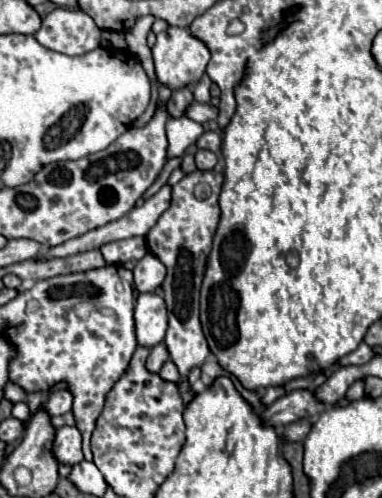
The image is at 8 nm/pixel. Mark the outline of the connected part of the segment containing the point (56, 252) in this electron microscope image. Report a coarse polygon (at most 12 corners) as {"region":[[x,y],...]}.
{"region":[[171,186],[107,226],[49,248],[39,260],[65,258],[145,236],[171,204]]}

